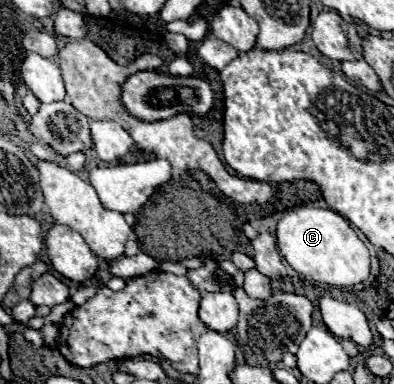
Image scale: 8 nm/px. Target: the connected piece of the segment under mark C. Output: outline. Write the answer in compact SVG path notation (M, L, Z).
M300 205L282 215L282 219L276 225L276 245L280 255L286 259L286 263L302 277L310 281L318 281L324 285L334 287L352 287L356 283L362 283L370 275L370 253L358 233L350 227L350 223L336 211L312 207L312 205Z

